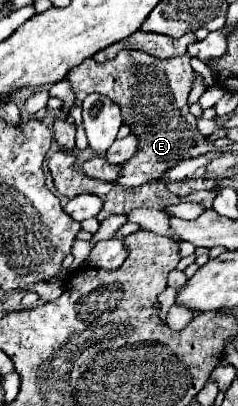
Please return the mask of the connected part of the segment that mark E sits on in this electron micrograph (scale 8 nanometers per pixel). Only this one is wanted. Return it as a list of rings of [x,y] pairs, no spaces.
[[[121,51],[113,61],[105,63],[87,59],[87,63],[69,71],[67,79],[77,93],[75,103],[81,103],[89,93],[107,95],[121,107],[123,121],[137,135],[141,147],[135,157],[123,163],[121,179],[117,181],[123,187],[139,187],[149,181],[159,181],[165,171],[175,167],[179,161],[199,157],[201,153],[216,152],[213,141],[199,133],[197,119],[189,113],[187,97],[195,79],[189,55],[163,61],[141,51]]]

